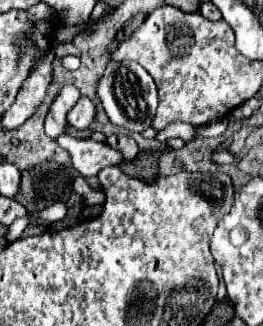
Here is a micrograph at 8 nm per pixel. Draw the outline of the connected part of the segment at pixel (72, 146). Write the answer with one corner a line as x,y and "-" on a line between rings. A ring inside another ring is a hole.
63,134
56,139
57,143
71,155
73,167
83,177
95,177
103,167
119,165
123,155
109,147
107,143
99,143
89,139
75,139
71,135

